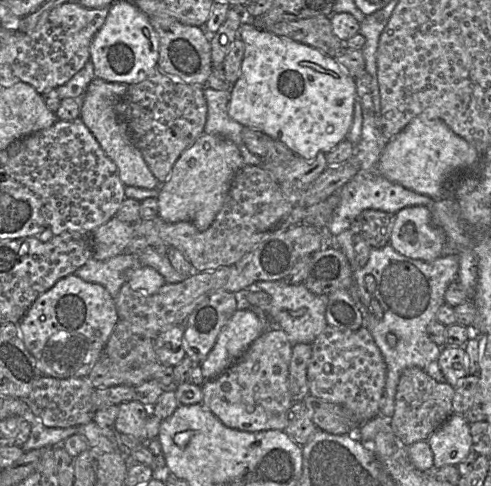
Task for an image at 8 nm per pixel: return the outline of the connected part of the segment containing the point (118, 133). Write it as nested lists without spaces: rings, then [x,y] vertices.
[[[94,78],[80,99],[80,119],[93,134],[104,153],[117,166],[119,177],[125,186],[155,189],[161,184],[146,165],[139,149],[134,144],[125,122],[125,95],[128,84],[106,82]]]

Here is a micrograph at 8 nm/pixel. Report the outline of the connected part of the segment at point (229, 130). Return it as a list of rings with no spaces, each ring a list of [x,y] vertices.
[[[205,86],[203,95],[207,105],[207,116],[203,133],[228,138],[241,151],[244,164],[260,165],[262,158],[252,154],[243,142],[242,132],[244,127],[234,121],[228,114],[230,91],[214,90]]]

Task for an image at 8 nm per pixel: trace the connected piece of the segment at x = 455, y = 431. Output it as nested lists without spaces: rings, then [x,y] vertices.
[[[452,414],[428,438],[433,453],[433,467],[457,466],[472,452],[470,425],[462,414]]]

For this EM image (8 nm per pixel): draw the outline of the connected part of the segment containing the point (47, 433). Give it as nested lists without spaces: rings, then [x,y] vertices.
[[[28,410],[22,417],[31,425],[29,438],[21,446],[24,452],[61,445],[66,438],[78,432],[77,427],[46,427],[40,419],[36,418],[31,410]]]

